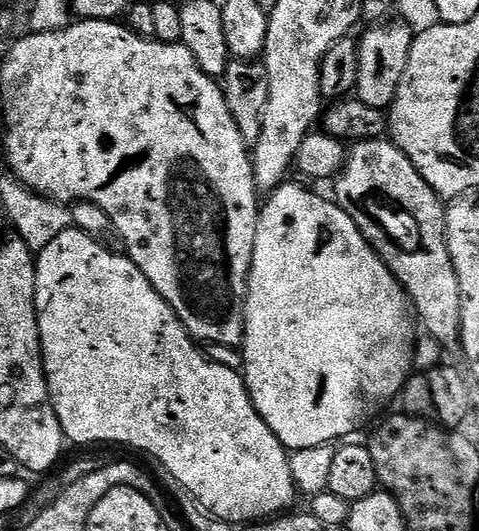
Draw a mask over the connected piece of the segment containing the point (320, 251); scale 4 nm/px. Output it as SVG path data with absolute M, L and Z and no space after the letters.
M288 180L288 181L285 181L285 183L284 183L284 185L282 185L282 186L280 186L280 187L279 187L279 188L278 188L278 189L276 189L276 190L273 190L273 191L271 191L271 193L269 193L269 194L268 194L268 195L267 195L267 198L266 198L266 201L265 201L265 202L264 202L264 203L263 203L263 206L262 206L262 209L261 209L261 211L260 211L260 223L259 223L259 224L258 224L258 232L257 232L257 233L256 233L256 239L255 239L255 240L254 240L254 256L253 256L253 257L252 257L252 270L251 270L251 272L250 272L250 273L248 273L248 297L247 297L247 298L245 298L245 300L244 300L244 340L243 340L243 343L242 343L242 351L243 351L243 350L244 350L244 366L243 366L243 365L242 365L242 373L243 373L243 376L244 376L244 383L245 383L245 384L246 384L246 388L247 388L247 389L248 389L248 395L249 395L249 396L250 396L250 400L251 400L251 401L252 401L252 403L253 403L253 404L254 404L254 408L255 408L255 409L256 409L256 411L257 411L257 412L258 412L258 416L262 416L262 420L266 420L266 424L267 424L267 425L268 425L268 427L269 427L269 428L270 428L270 432L274 432L274 436L278 436L278 440L279 440L279 441L280 441L280 443L281 443L281 444L283 444L283 445L284 445L284 448L285 448L285 450L287 450L287 451L289 451L289 452L291 452L291 451L293 451L293 450L301 450L301 449L302 449L302 448L318 448L318 447L319 447L319 446L326 446L326 445L329 445L329 444L336 444L336 443L339 443L339 442L340 442L340 441L341 441L341 440L344 440L344 439L347 439L347 438L348 438L348 437L349 437L349 436L352 436L352 435L348 435L348 436L347 436L347 434L352 434L352 433L354 433L354 432L355 432L355 430L356 430L356 429L358 429L358 428L359 428L359 426L364 426L364 425L366 425L366 424L367 424L367 422L368 422L368 421L370 421L370 420L371 420L371 418L372 418L372 417L374 417L374 416L375 416L375 414L376 414L376 413L378 413L378 412L379 412L379 410L380 410L380 409L382 409L382 408L383 408L383 406L388 406L388 405L390 405L390 404L391 404L391 402L392 402L392 401L394 401L394 400L395 400L395 398L396 398L396 401L397 401L397 399L399 399L399 398L400 398L400 397L401 397L401 394L402 394L402 391L403 391L403 388L404 388L404 385L406 385L406 384L407 384L407 382L408 382L408 379L409 379L409 377L410 377L410 375L411 375L411 374L412 374L412 373L413 373L413 370L414 370L414 363L415 363L415 361L416 361L416 344L417 344L417 341L418 341L418 315L417 315L417 313L416 313L416 311L415 311L415 309L414 309L414 307L413 307L413 305L412 305L412 301L411 301L411 299L409 299L409 298L408 298L408 293L407 293L407 292L406 292L406 291L404 291L404 288L403 288L403 286L402 286L402 284L401 284L401 283L400 283L400 281L398 281L398 279L397 279L397 278L396 278L396 277L395 277L395 276L394 276L394 275L392 275L392 273L391 273L391 272L390 272L390 268L386 268L386 264L385 264L385 263L384 263L384 261L383 261L383 260L381 260L381 259L380 259L380 258L379 258L379 257L378 257L378 255L377 255L377 254L376 254L376 253L375 253L375 252L374 252L374 248L373 248L373 247L372 247L372 246L371 246L371 244L370 244L370 243L369 243L369 242L368 242L368 241L367 241L367 240L366 240L366 236L362 236L362 232L361 232L361 231L360 231L360 229L359 229L359 228L358 228L358 224L354 224L354 220L350 220L350 216L349 216L349 215L348 215L348 213L346 213L346 211L344 211L344 209L342 209L342 207L340 207L340 206L338 206L338 205L336 205L336 203L335 203L335 201L333 201L333 199L332 199L332 198L331 198L331 197L328 197L328 198L323 198L323 196L322 196L322 195L320 195L320 194L315 194L315 192L314 192L314 191L312 191L312 190L307 190L307 188L306 188L306 187L304 187L304 186L295 186L295 184L294 184L294 183L292 183L292 180Z

